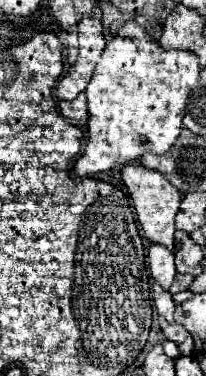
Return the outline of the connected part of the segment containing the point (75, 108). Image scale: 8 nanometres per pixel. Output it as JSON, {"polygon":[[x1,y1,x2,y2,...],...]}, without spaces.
{"polygon":[[79,93,75,97,75,101,59,101,59,111,65,119,73,119,73,121,81,121,75,123,79,127,87,125,87,101,85,101,85,93]]}

